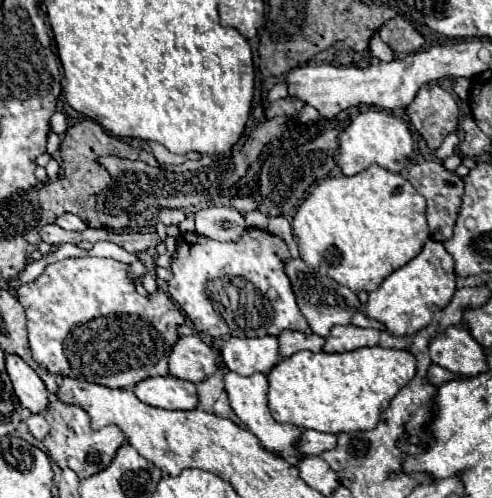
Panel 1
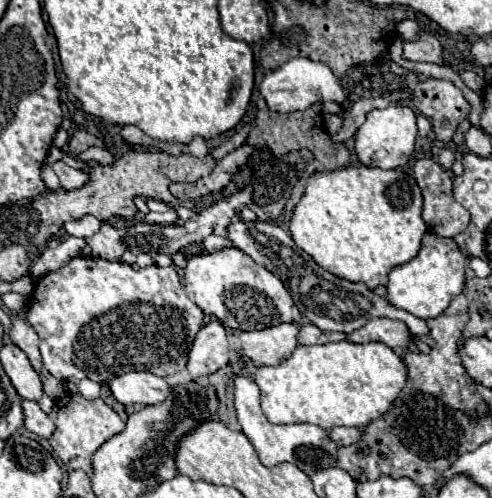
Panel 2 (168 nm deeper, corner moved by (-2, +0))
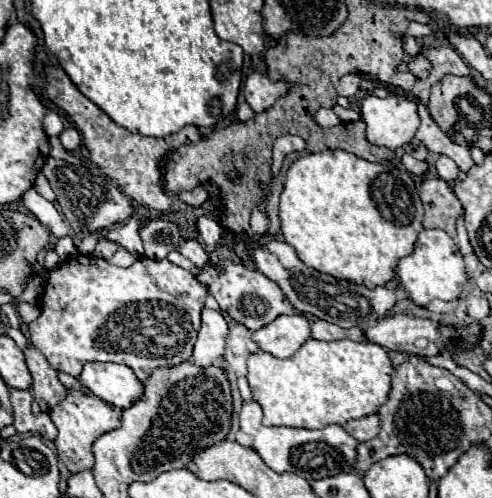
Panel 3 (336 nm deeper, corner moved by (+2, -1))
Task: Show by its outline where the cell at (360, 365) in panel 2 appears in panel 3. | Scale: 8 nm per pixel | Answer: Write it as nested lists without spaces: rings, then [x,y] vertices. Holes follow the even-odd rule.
[[[309,339],[295,355],[289,359],[273,357],[271,353],[257,351],[249,355],[247,361],[247,381],[253,393],[253,399],[263,409],[265,425],[285,425],[285,427],[303,427],[303,429],[323,429],[323,425],[345,425],[351,419],[359,419],[371,413],[377,413],[383,401],[387,401],[387,393],[391,389],[393,367],[387,351],[369,341],[317,341]]]

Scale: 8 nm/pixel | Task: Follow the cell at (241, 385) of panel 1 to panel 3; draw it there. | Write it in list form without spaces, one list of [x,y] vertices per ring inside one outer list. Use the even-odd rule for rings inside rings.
[[[251,401],[241,409],[241,429],[253,435],[253,449],[263,457],[263,461],[277,473],[295,473],[307,481],[325,479],[339,473],[349,473],[357,461],[359,441],[351,437],[341,425],[325,425],[323,429],[295,429],[295,427],[265,427],[261,423],[261,407]]]

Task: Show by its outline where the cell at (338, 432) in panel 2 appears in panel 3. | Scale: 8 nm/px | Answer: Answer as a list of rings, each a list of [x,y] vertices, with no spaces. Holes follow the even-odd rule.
[[[373,413],[373,415],[361,417],[361,419],[347,421],[343,427],[345,427],[357,441],[369,441],[369,439],[373,439],[373,437],[379,435],[381,423],[379,423],[379,415]]]

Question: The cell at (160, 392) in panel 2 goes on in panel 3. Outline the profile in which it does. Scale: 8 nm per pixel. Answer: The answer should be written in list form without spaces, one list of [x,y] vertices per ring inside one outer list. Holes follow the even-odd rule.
[[[89,361],[83,365],[77,381],[87,387],[91,395],[119,409],[125,409],[131,401],[139,399],[139,393],[143,393],[143,383],[131,373],[131,369],[127,369],[127,365],[119,363]]]

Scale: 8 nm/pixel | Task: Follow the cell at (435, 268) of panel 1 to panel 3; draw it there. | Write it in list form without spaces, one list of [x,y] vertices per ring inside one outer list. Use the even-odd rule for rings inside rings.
[[[423,229],[417,235],[415,251],[407,257],[403,257],[397,265],[397,277],[401,281],[401,287],[409,291],[411,301],[425,307],[433,299],[453,301],[457,299],[463,289],[467,287],[469,279],[465,275],[465,263],[459,247],[455,241],[441,229]]]

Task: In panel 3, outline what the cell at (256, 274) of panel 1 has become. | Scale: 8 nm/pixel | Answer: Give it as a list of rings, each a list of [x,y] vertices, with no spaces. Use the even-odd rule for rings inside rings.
[[[221,261],[219,265],[207,265],[201,269],[201,273],[197,277],[213,293],[221,311],[225,311],[229,317],[233,317],[241,325],[247,325],[251,331],[257,331],[257,329],[269,325],[273,319],[277,319],[283,313],[289,315],[295,311],[295,307],[287,301],[287,297],[283,295],[283,291],[279,289],[279,285],[275,281],[267,279],[257,269],[251,271],[251,269],[243,267],[241,263],[235,265],[231,261]]]

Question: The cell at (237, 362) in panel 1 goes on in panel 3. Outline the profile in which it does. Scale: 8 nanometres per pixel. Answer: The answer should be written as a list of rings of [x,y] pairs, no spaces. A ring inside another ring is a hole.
[[[303,313],[279,315],[269,325],[255,331],[259,347],[275,357],[291,357],[307,339],[311,339],[311,325]]]

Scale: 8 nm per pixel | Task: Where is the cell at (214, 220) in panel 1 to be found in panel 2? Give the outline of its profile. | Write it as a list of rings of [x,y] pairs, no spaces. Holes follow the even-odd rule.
[[[233,218],[233,222],[227,226],[227,238],[233,242],[235,248],[247,252],[257,264],[273,270],[281,278],[281,282],[287,286],[287,290],[291,292],[291,298],[293,298],[295,306],[301,310],[301,314],[311,324],[315,324],[317,328],[321,328],[325,332],[351,334],[353,330],[361,328],[369,320],[383,316],[383,318],[405,322],[407,328],[417,336],[429,334],[425,320],[419,320],[419,318],[415,318],[409,312],[403,312],[399,308],[391,308],[391,304],[387,304],[385,298],[375,296],[365,284],[347,282],[343,278],[337,278],[335,274],[323,270],[275,222],[245,222],[241,218]]]

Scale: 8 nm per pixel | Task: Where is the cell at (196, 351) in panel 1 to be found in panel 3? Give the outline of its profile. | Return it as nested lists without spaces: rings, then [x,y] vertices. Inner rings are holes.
[[[203,309],[201,311],[201,329],[193,349],[195,365],[211,365],[217,357],[225,353],[225,339],[227,339],[227,321],[221,311]]]

